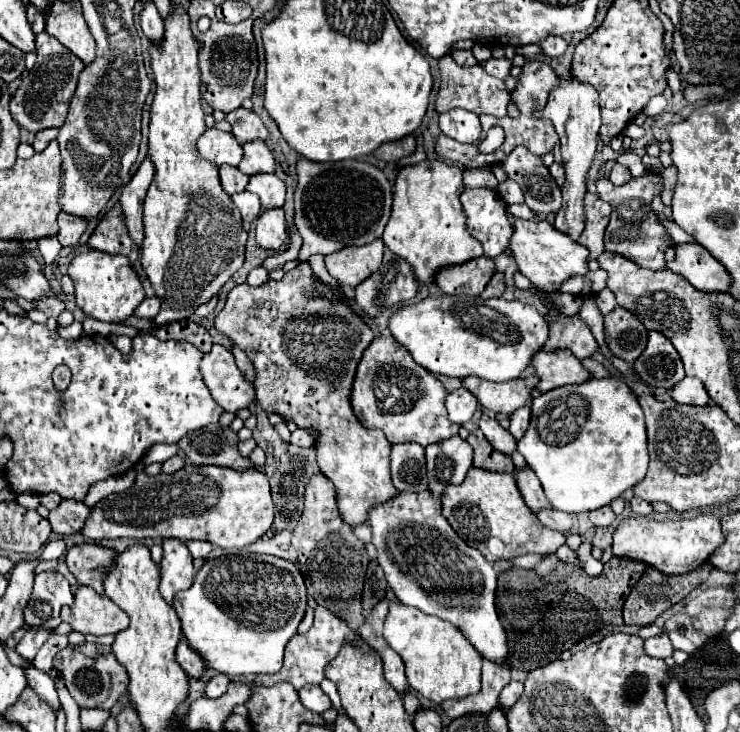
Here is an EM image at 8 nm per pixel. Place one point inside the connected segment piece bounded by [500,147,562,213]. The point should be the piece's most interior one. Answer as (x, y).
(542, 194)

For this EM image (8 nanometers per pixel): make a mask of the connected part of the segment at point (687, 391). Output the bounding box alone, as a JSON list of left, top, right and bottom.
[672,377,710,405]

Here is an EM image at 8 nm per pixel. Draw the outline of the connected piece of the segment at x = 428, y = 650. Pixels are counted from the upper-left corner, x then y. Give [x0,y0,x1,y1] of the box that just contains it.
[384,603,482,705]

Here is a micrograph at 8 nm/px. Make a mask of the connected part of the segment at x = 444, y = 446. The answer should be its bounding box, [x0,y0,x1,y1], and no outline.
[426,435,472,493]

